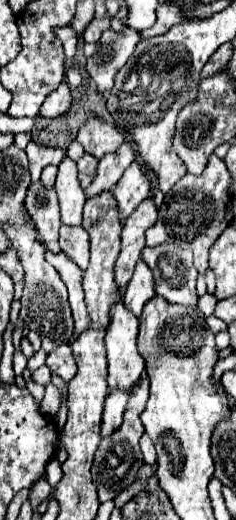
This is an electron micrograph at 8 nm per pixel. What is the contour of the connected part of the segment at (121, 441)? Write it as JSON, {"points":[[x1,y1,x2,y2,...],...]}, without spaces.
{"points":[[143,374,143,378,139,380,139,386,135,388,135,392,133,392,133,396,131,396,131,400,127,404,123,424,119,426,119,430,115,430,115,434,103,438,97,452,95,452,91,474,93,474,93,482,97,486,99,502,113,500,115,494,119,494,121,490,131,486,131,482,135,482,135,474,139,472,139,466,143,466,143,454,139,450,139,438,141,438,145,428,143,428,143,424,139,420,139,414,145,410,147,398,149,398,149,380]]}

